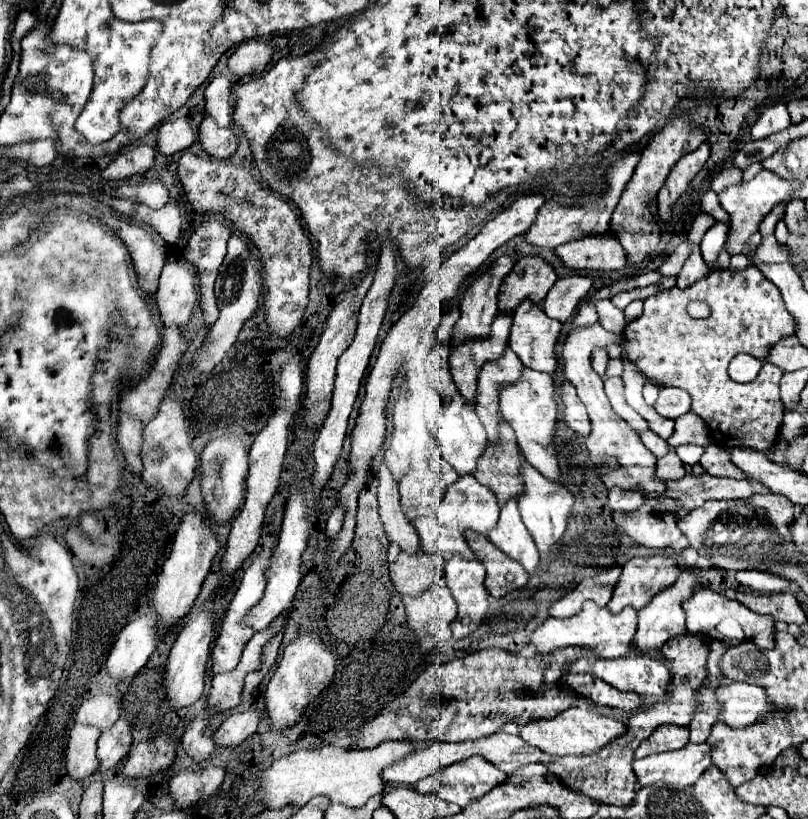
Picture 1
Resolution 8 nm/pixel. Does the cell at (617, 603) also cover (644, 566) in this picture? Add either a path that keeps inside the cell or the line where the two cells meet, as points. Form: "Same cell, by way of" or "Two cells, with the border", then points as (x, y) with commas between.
Same cell, by way of (624, 599), (627, 588)

